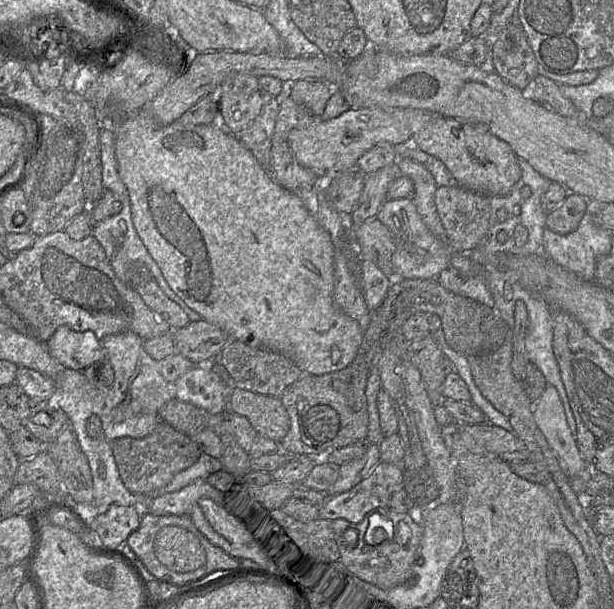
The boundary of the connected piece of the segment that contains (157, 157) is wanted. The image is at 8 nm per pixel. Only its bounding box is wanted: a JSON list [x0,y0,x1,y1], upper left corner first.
[115,108,364,375]

